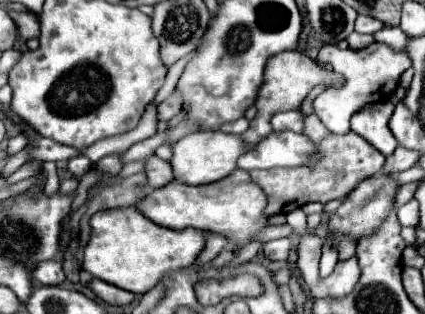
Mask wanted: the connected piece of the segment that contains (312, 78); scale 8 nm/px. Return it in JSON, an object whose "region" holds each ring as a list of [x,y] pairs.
{"region":[[[284,51],[278,53],[274,57],[270,57],[268,65],[266,65],[266,75],[264,75],[264,85],[260,89],[260,97],[256,101],[258,107],[258,115],[254,117],[254,121],[250,123],[250,129],[240,135],[244,141],[248,141],[250,145],[258,145],[266,135],[272,133],[272,125],[270,119],[274,113],[278,111],[298,111],[302,101],[306,99],[306,95],[316,87],[316,85],[324,85],[324,87],[340,87],[344,83],[344,77],[334,73],[334,71],[326,71],[324,67],[320,67],[314,59],[310,59],[306,53],[300,51]]]}

